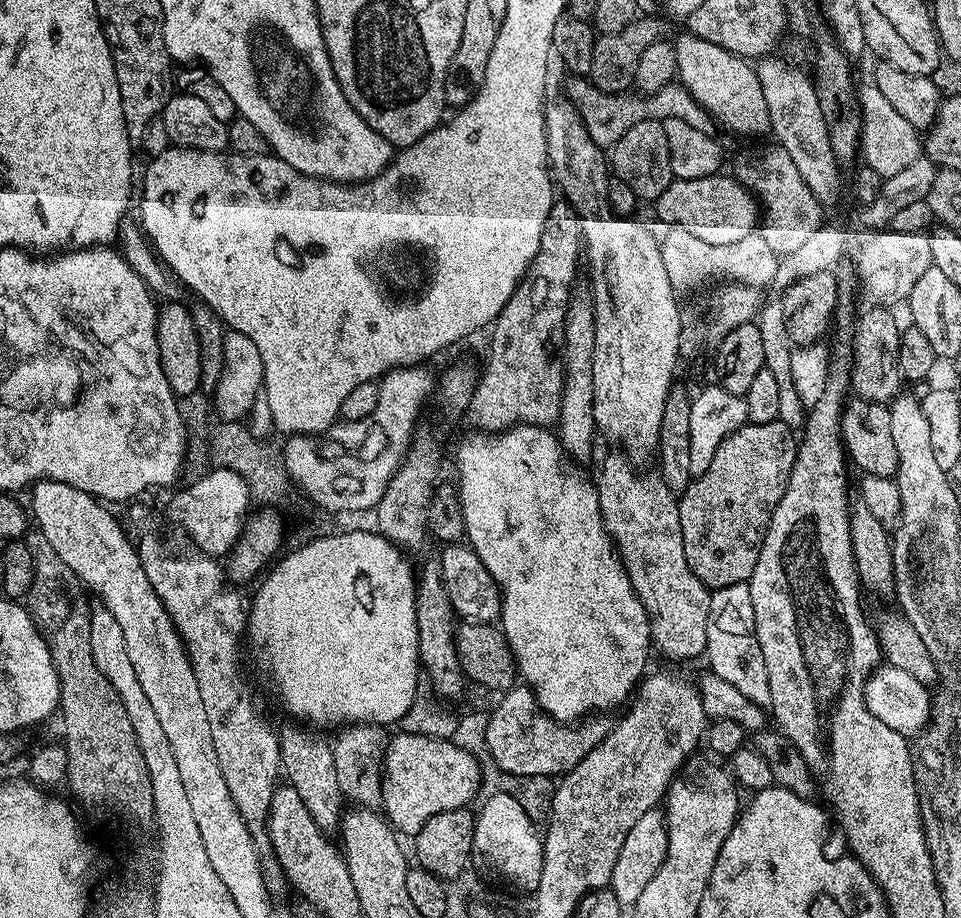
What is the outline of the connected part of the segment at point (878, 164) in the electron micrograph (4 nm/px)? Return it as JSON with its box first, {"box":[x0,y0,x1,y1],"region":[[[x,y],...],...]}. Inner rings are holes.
{"box":[858,82,922,178],"region":[[[875,82],[859,85],[858,107],[860,109],[860,150],[859,155],[863,163],[872,170],[876,170],[883,178],[899,174],[906,166],[922,155],[922,136],[889,100],[878,90]],[[864,156],[864,158],[863,158]]]}

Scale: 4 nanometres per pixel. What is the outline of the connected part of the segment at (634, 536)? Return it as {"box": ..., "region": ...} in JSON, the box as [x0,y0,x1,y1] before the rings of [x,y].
{"box":[594,455,712,660],"region":[[[619,455],[620,456],[606,457],[604,465],[600,468],[600,477],[595,477],[594,483],[596,485],[596,493],[598,494],[598,506],[604,519],[604,528],[608,532],[608,535],[612,537],[613,544],[616,545],[616,554],[620,557],[621,562],[624,563],[624,569],[632,583],[632,589],[640,595],[640,601],[644,604],[644,609],[648,615],[648,625],[652,628],[652,642],[655,651],[660,651],[662,655],[669,656],[672,660],[692,660],[695,656],[703,657],[708,647],[708,615],[710,614],[712,592],[695,576],[686,562],[686,550],[682,546],[682,522],[678,522],[678,510],[680,509],[678,496],[663,484],[659,475],[639,476],[639,474],[632,469],[633,461],[629,459],[627,455]]]}

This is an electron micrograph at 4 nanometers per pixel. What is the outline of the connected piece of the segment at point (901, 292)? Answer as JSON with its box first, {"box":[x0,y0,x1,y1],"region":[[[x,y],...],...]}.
{"box":[854,230,931,304],"region":[[[880,230],[871,233],[871,236],[858,250],[854,272],[858,277],[858,288],[864,291],[864,296],[872,304],[896,304],[907,301],[910,290],[914,290],[918,278],[926,274],[931,267],[931,256],[929,254],[929,235],[924,232],[894,232],[891,230]]]}

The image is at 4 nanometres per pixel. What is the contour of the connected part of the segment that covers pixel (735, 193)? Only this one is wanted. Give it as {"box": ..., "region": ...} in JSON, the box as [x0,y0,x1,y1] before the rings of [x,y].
{"box":[654,174,760,244],"region":[[[717,174],[698,179],[673,179],[654,202],[654,216],[662,216],[666,222],[690,224],[698,238],[711,244],[731,244],[755,231],[760,211],[756,198],[735,177]]]}

